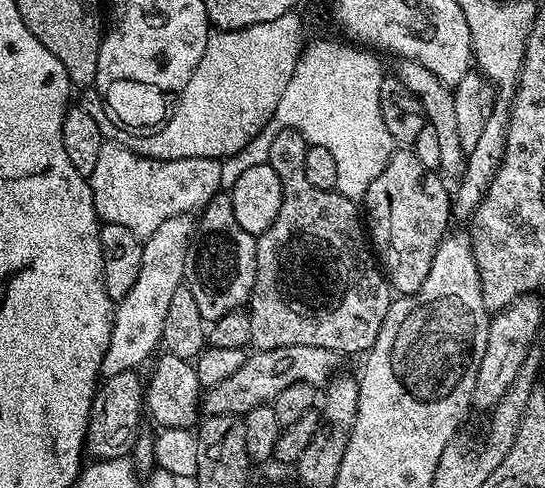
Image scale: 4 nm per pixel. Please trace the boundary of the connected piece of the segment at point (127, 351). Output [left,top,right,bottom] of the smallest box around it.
[101,214,196,378]

